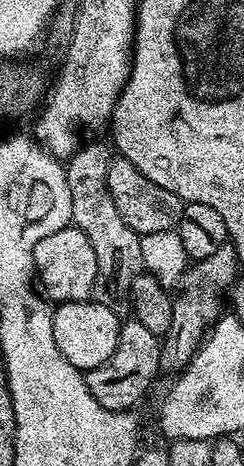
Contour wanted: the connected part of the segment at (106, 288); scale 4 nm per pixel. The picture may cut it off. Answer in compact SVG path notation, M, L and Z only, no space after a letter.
M87 143L78 146L64 164L67 189L71 189L72 226L87 233L87 241L91 241L95 248L97 272L92 298L103 305L116 308L117 303L124 304L128 300L131 281L142 274L141 236L135 233L135 229L131 229L131 225L127 225L127 221L123 221L123 216L119 214L119 209L115 209L115 201L109 192L110 148L105 148L101 143Z

